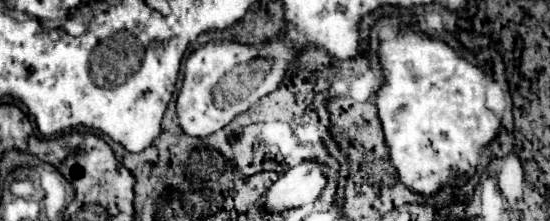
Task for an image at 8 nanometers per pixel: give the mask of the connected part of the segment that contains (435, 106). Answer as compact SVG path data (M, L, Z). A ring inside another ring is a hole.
M409 28L403 34L383 40L379 46L381 68L387 72L387 84L377 94L379 118L385 140L391 148L391 164L401 182L425 196L431 196L443 186L453 186L459 176L471 176L479 162L479 150L499 132L499 118L485 108L485 84L491 78L489 68L481 70L459 58L449 46L425 38Z

